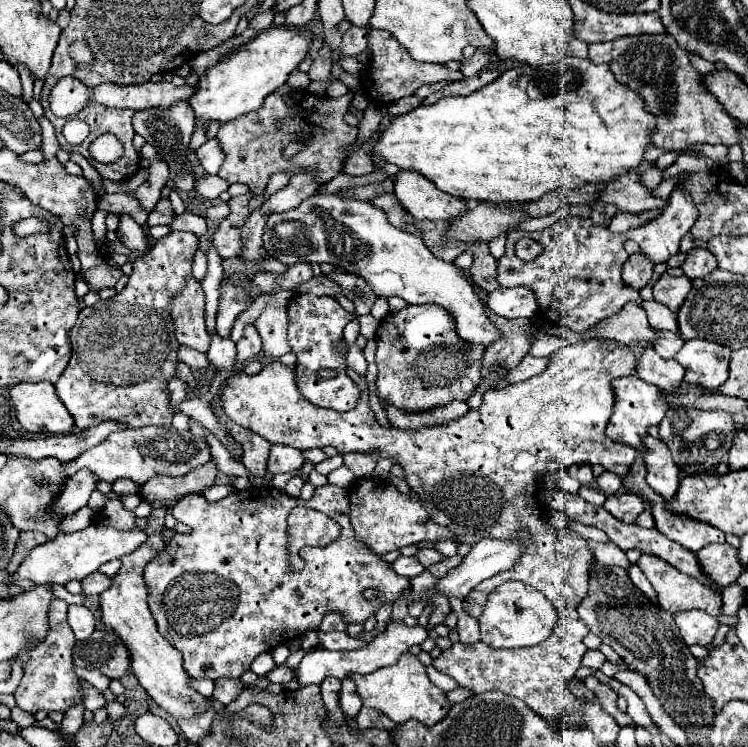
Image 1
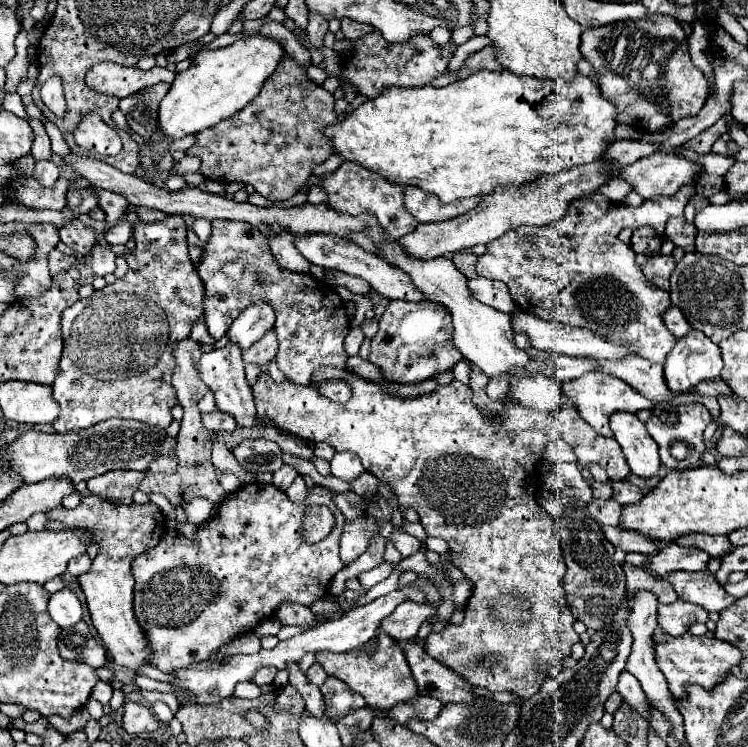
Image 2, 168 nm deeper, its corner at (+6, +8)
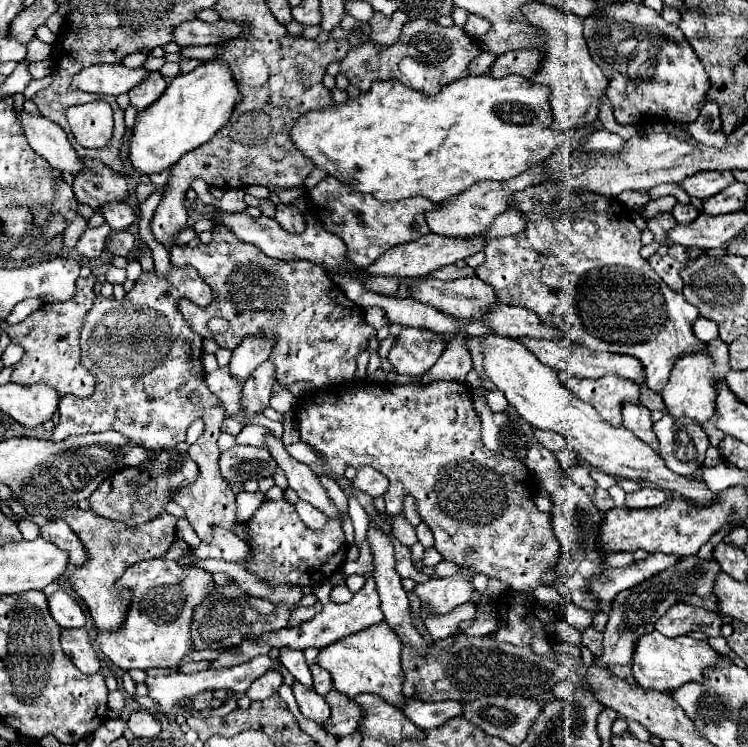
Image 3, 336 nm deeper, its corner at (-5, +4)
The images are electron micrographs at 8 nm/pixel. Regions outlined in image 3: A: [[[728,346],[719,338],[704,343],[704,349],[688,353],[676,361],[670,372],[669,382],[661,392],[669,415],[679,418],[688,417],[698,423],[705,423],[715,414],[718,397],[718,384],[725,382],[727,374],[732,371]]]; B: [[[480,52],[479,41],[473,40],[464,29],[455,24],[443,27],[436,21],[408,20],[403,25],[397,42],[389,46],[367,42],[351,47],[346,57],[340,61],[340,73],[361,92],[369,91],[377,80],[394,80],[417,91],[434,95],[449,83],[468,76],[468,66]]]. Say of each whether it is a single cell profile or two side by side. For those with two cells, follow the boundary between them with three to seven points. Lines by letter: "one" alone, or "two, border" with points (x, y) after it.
A: one
B: one

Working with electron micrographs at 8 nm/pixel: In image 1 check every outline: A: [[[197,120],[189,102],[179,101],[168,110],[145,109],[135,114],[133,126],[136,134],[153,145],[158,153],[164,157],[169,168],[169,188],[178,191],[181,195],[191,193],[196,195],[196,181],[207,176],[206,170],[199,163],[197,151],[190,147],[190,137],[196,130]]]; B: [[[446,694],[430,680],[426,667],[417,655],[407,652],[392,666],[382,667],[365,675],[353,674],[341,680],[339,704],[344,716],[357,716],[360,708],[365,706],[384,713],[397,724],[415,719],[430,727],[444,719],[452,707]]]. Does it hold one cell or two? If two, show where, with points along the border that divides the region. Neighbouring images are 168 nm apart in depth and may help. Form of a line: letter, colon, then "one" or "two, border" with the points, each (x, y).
A: one
B: two, border (349, 677), (353, 680), (356, 692), (363, 705)

